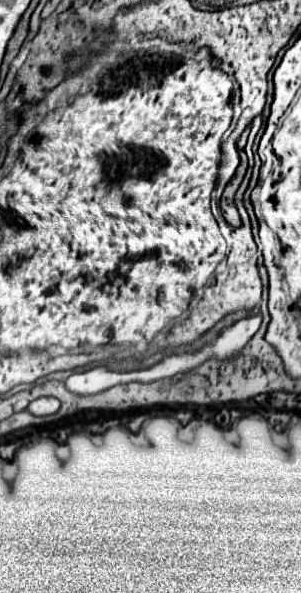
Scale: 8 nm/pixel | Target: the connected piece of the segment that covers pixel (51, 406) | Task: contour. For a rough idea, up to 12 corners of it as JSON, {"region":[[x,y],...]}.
{"region":[[41,396],[29,404],[35,416],[55,414],[59,400]]}

